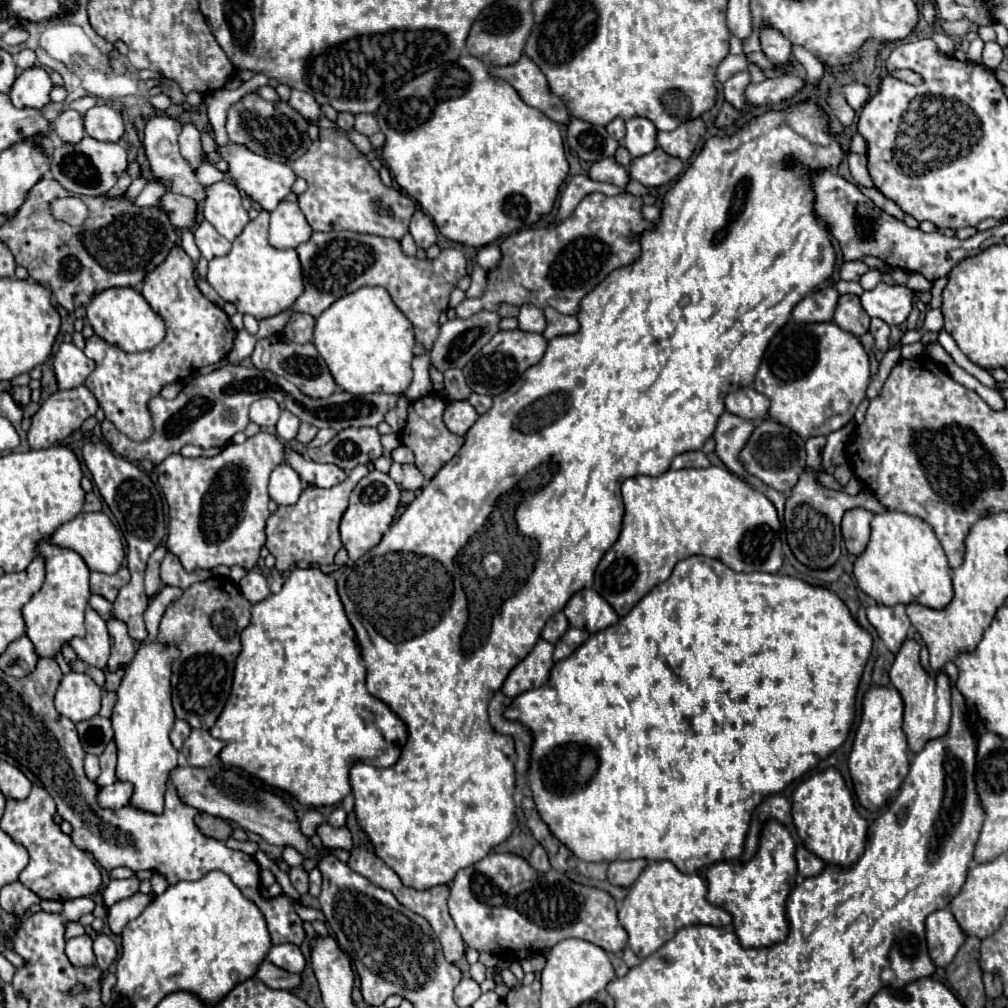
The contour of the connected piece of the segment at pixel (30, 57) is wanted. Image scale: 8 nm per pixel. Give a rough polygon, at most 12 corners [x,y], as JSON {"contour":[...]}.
{"contour":[[21,50],[13,56],[15,64],[25,70],[35,66],[35,52]]}

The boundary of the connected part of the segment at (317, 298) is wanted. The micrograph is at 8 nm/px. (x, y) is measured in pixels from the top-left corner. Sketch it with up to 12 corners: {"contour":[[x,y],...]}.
{"contour":[[313,232],[297,248],[317,318],[357,288],[381,286],[427,350],[467,274],[461,250],[435,260],[395,238]]}

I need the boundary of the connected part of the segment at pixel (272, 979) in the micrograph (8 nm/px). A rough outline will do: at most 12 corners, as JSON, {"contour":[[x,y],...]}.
{"contour":[[263,960],[255,974],[269,988],[293,990],[301,974],[291,974]]}

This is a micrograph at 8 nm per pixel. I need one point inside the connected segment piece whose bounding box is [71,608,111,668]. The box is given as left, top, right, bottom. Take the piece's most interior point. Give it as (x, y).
(93, 649)

